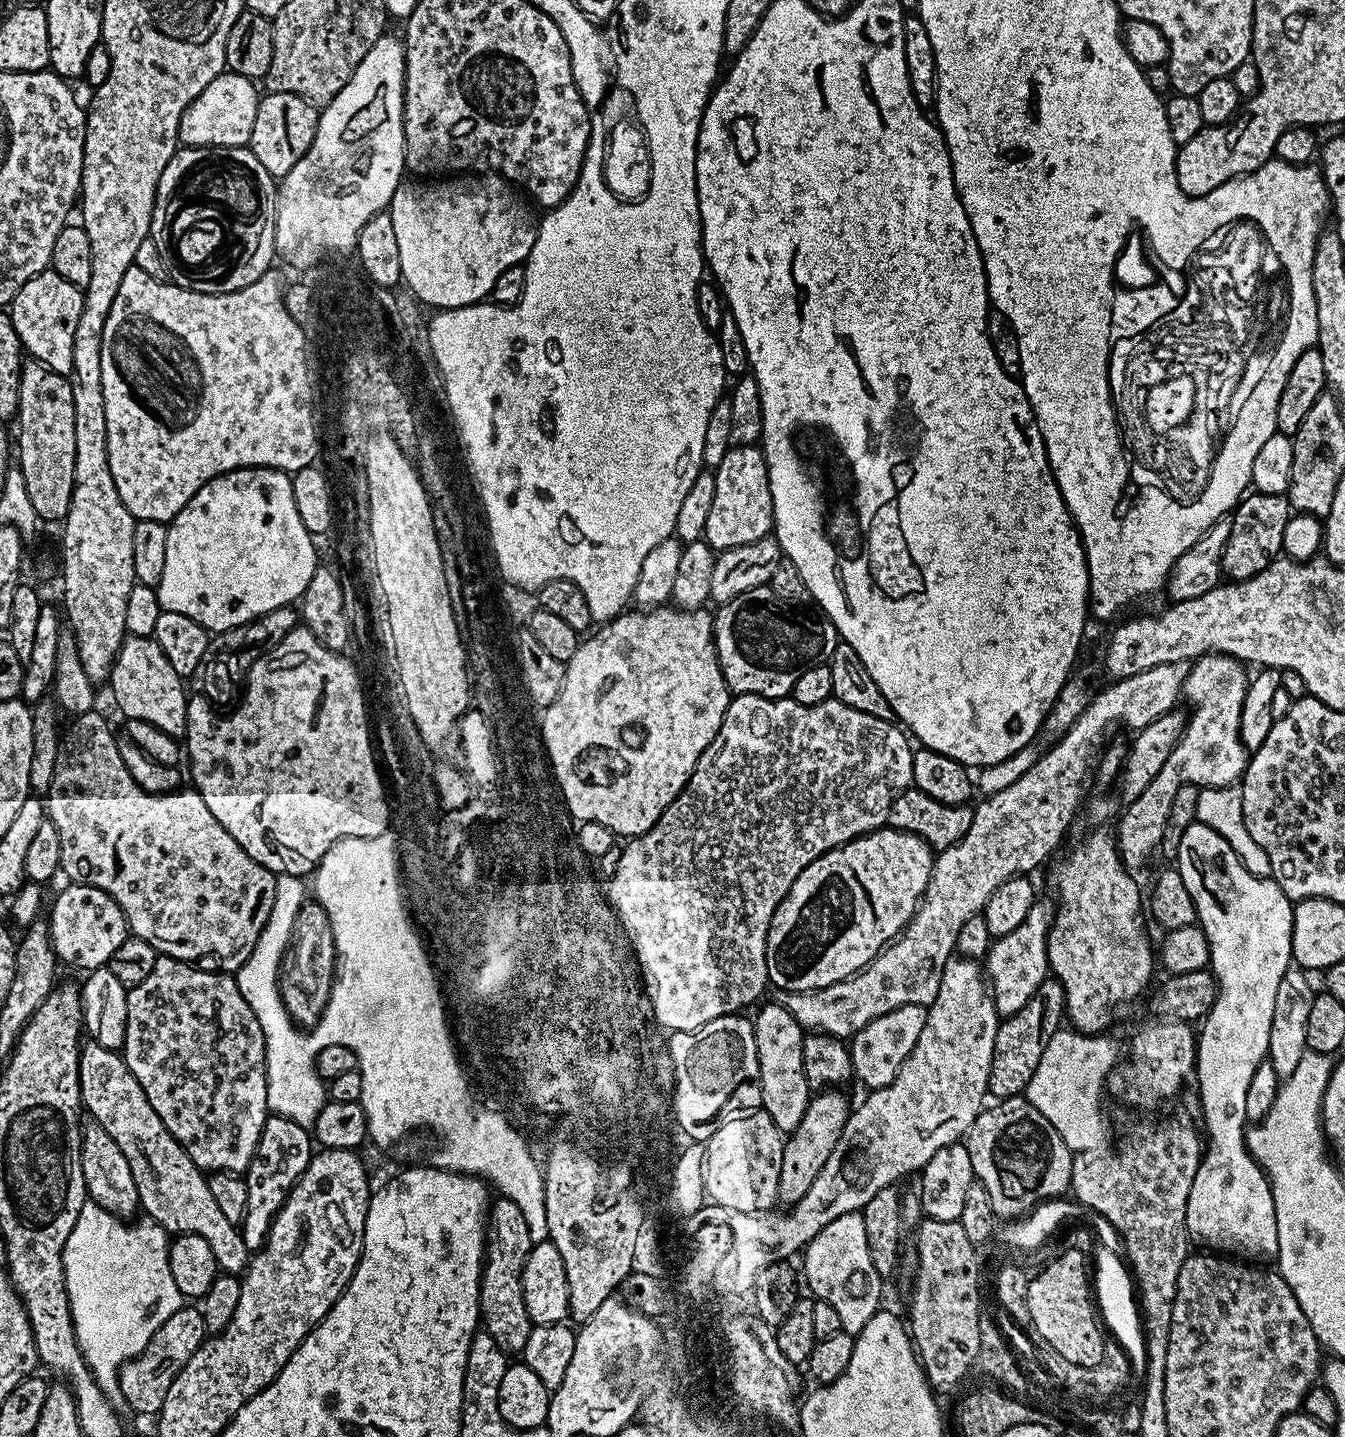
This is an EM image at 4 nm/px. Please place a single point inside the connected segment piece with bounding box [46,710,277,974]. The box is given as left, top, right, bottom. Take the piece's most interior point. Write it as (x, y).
(186, 886)

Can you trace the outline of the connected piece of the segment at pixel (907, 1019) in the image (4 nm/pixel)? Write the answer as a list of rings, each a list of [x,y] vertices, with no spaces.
[[[898,1006],[898,1010],[890,1010],[890,1014],[874,1018],[851,1037],[852,1071],[855,1079],[865,1084],[865,1089],[881,1088],[894,1082],[902,1062],[906,1062],[910,1050],[914,1050],[918,1034],[922,1034],[922,1026],[926,1026],[927,1013],[927,1008],[922,1006]]]

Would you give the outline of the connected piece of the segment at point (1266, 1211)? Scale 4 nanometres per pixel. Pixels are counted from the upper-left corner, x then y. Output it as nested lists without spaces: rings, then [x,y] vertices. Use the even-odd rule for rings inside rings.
[[[1194,823],[1186,826],[1186,834],[1182,834],[1182,843],[1178,845],[1178,854],[1174,861],[1174,867],[1182,874],[1182,882],[1186,882],[1186,890],[1190,890],[1190,898],[1196,907],[1196,919],[1200,929],[1206,934],[1208,943],[1208,962],[1210,971],[1216,977],[1216,1000],[1212,1003],[1212,1009],[1208,1011],[1198,1028],[1198,1043],[1196,1046],[1196,1066],[1194,1069],[1194,1081],[1200,1087],[1200,1108],[1204,1111],[1204,1128],[1208,1131],[1206,1136],[1206,1151],[1203,1153],[1198,1174],[1194,1174],[1194,1186],[1190,1186],[1190,1198],[1186,1202],[1186,1222],[1188,1235],[1193,1241],[1201,1244],[1201,1249],[1215,1250],[1220,1254],[1242,1254],[1243,1259],[1248,1262],[1272,1262],[1278,1257],[1278,1222],[1274,1214],[1274,1198],[1272,1197],[1272,1185],[1268,1183],[1268,1178],[1264,1174],[1263,1168],[1256,1163],[1252,1153],[1248,1151],[1246,1143],[1246,1125],[1249,1123],[1246,1118],[1246,1090],[1250,1086],[1250,1078],[1254,1078],[1254,1070],[1268,1055],[1270,1046],[1270,1021],[1274,1019],[1274,997],[1278,991],[1278,982],[1282,982],[1282,974],[1293,963],[1292,959],[1292,910],[1293,901],[1288,895],[1277,886],[1275,880],[1271,878],[1261,878],[1250,874],[1246,866],[1234,854],[1230,842],[1218,830],[1202,823]]]

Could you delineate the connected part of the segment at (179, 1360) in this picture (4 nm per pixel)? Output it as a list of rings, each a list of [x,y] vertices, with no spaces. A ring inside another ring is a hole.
[[[181,1306],[178,1310],[174,1310],[174,1314],[170,1314],[170,1318],[166,1318],[166,1322],[158,1326],[158,1330],[154,1330],[150,1342],[146,1342],[141,1352],[120,1367],[119,1395],[124,1396],[129,1410],[149,1418],[159,1416],[162,1402],[166,1402],[166,1394],[170,1391],[174,1378],[178,1378],[178,1370],[182,1370],[186,1362],[190,1362],[194,1350],[204,1345],[205,1339],[206,1329],[199,1307]]]

